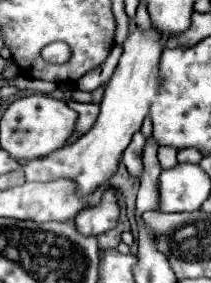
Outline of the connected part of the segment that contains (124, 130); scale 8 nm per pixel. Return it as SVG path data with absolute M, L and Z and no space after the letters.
M135 28L123 42L123 54L111 80L105 86L101 112L93 128L87 134L79 136L73 144L59 148L59 152L51 152L45 158L31 160L23 168L27 182L49 182L55 178L71 178L79 184L77 192L81 196L93 192L99 184L107 182L117 172L117 164L123 150L131 142L131 136L141 128L141 122L149 114L149 106L157 96L157 84L161 84L161 74L157 72L161 52L163 40L161 34L155 32L155 28L149 30Z

